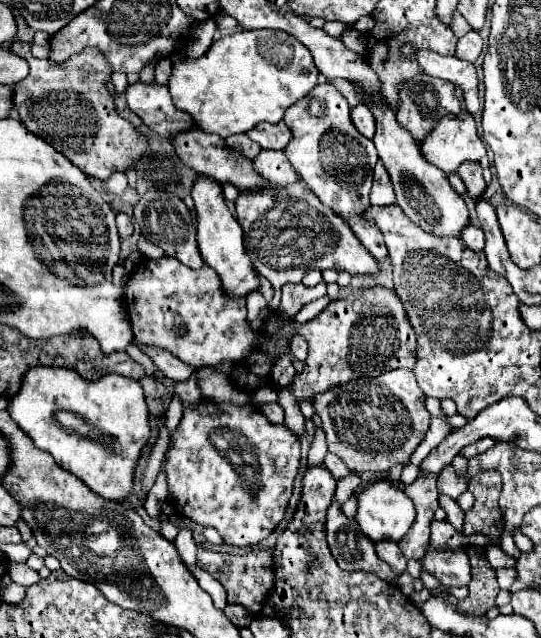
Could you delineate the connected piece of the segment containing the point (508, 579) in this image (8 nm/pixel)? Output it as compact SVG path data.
M499 569L497 579L499 579L501 589L509 589L517 581L517 573L515 573L515 569Z

